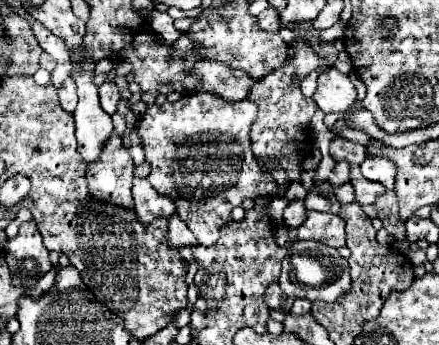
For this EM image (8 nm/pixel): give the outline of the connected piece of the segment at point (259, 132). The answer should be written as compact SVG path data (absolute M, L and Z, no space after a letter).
M292 24L290 28L296 34L296 40L288 46L294 50L294 56L288 58L282 64L282 68L270 72L270 76L258 80L258 84L254 84L248 94L248 100L252 100L258 106L258 116L250 130L250 140L252 140L254 158L260 164L270 164L272 160L276 160L278 166L288 174L290 180L298 180L304 172L302 166L306 160L306 152L314 146L314 138L310 132L310 120L314 118L314 112L318 108L312 98L306 98L300 92L300 82L312 70L326 72L328 68L332 68L332 64L326 56L320 56L314 52L312 42L308 40L310 30L304 24Z

